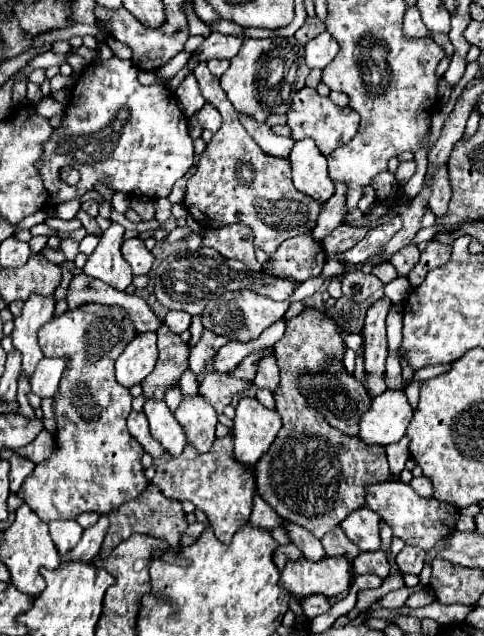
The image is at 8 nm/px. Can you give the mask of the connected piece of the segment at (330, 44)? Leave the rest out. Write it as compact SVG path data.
M328 32L318 34L316 38L312 38L306 44L306 56L304 58L306 58L308 68L312 68L312 70L314 68L318 68L318 70L326 68L334 60L338 50L340 50L340 46L338 46L334 36L330 36Z

